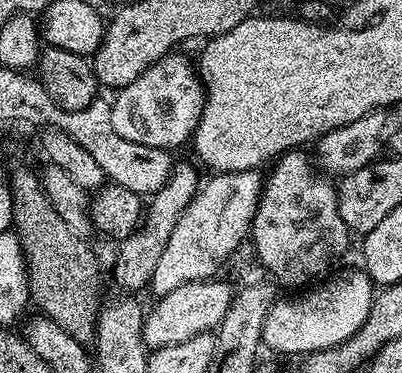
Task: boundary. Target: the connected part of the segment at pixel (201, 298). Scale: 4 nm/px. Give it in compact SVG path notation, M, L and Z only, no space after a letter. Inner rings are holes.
M218 278L203 279L200 283L186 283L173 293L165 293L154 300L151 311L143 316L143 344L148 349L181 345L181 341L189 341L189 337L206 335L218 328L219 322L231 304L233 287L227 283L219 283Z

